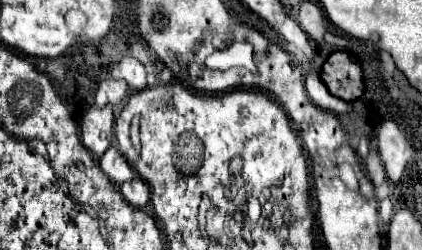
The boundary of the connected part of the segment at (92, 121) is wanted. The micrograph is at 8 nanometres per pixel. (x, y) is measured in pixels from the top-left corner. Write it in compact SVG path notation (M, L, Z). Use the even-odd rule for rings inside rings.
M111 105L97 109L91 107L85 111L81 119L81 139L85 147L101 157L103 151L107 151L113 143L113 109Z

